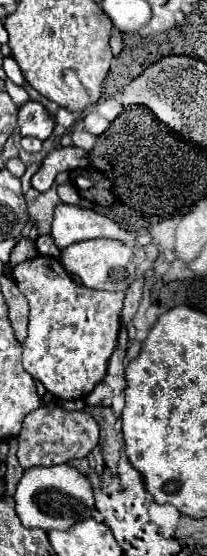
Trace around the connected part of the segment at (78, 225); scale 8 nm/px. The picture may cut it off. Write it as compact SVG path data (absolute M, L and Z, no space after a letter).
M63 202L55 206L51 236L57 248L65 248L89 238L115 238L135 248L135 238L121 230L119 224L115 224L111 218Z

